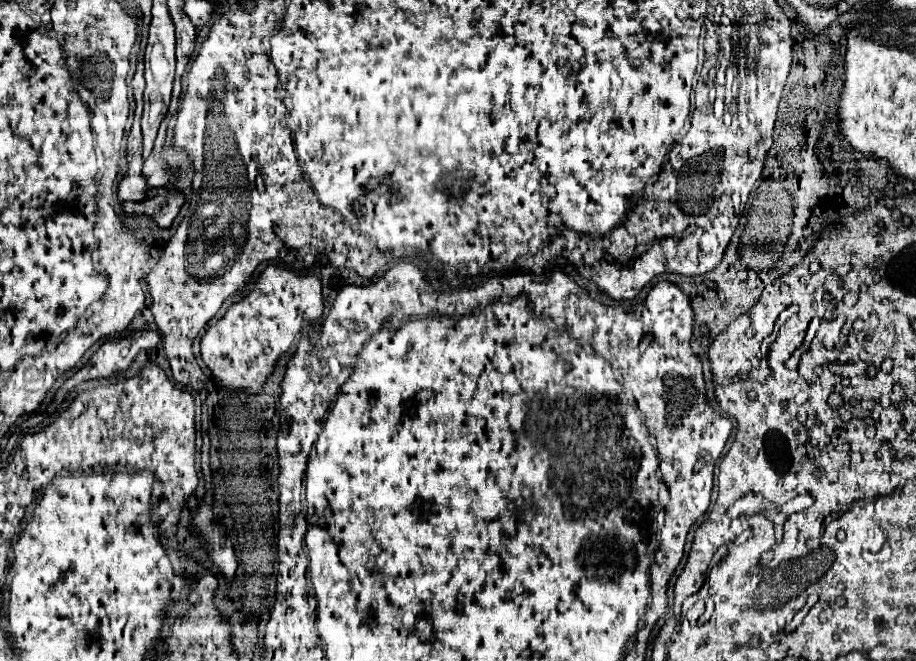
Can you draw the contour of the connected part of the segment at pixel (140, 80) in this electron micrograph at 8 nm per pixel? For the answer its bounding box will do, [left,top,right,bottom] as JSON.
[132,63,144,103]

